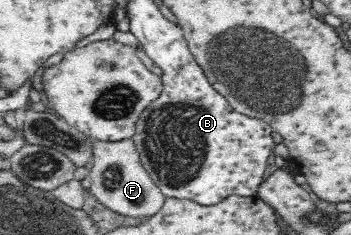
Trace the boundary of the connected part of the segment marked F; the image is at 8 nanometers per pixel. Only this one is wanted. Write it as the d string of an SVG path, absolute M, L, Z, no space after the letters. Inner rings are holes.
M132 139L123 141L93 142L93 166L89 176L92 185L89 193L107 209L125 217L153 217L163 207L168 198L153 181L141 162L137 146Z

